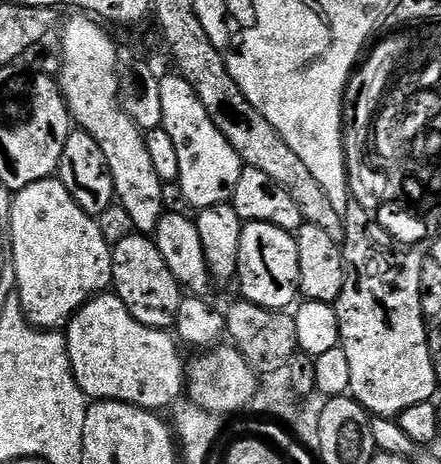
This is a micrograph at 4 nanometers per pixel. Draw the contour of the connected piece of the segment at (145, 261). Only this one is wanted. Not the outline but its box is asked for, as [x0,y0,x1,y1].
[112,231,182,330]

